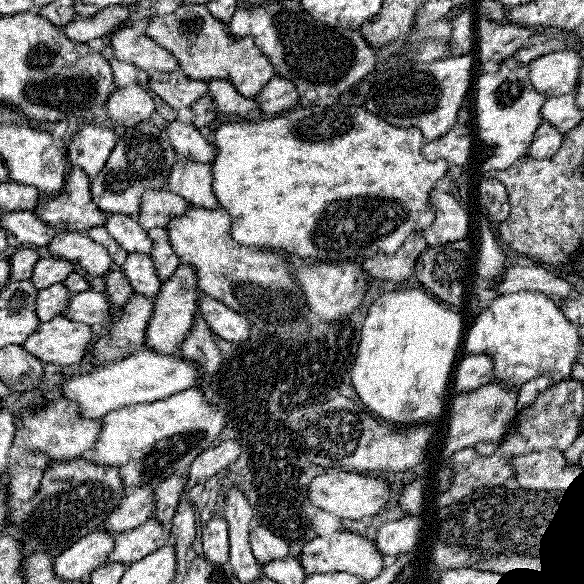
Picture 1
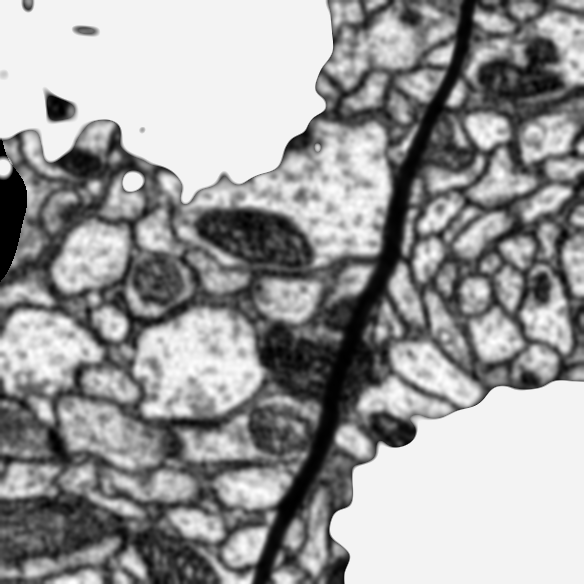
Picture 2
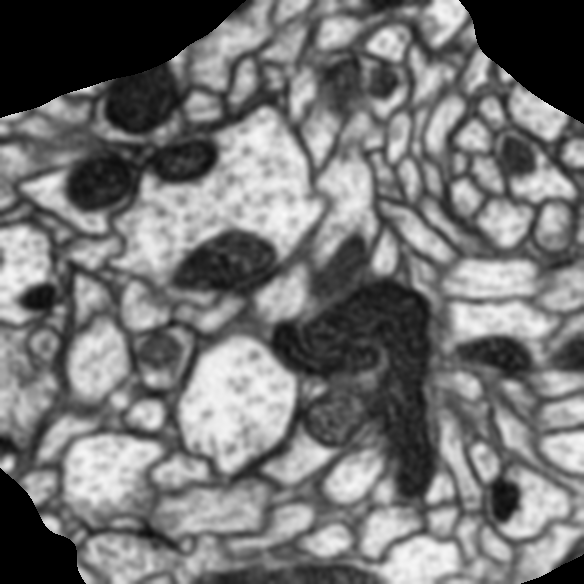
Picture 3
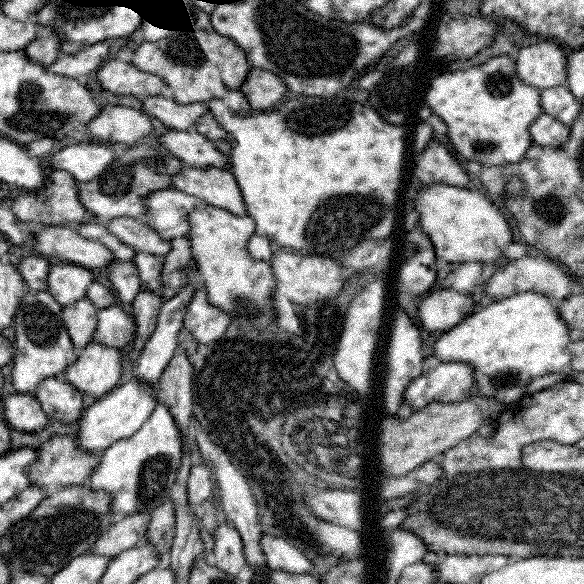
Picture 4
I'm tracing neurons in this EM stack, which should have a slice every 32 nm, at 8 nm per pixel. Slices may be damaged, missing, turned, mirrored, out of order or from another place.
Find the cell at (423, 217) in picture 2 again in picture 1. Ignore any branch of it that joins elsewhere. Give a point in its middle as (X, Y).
(125, 229)

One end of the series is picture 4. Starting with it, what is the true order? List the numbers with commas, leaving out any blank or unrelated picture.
4, 3, 1, 2

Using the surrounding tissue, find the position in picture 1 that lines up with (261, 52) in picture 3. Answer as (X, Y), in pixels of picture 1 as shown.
(198, 84)

